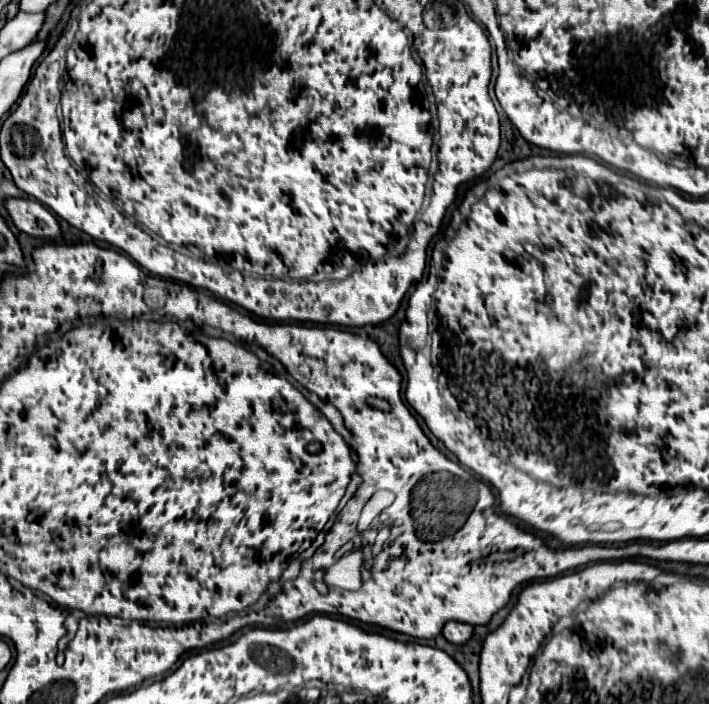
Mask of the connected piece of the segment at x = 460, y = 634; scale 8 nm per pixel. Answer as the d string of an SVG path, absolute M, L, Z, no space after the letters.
M449 621L445 627L443 627L443 637L449 641L449 643L465 643L469 641L469 637L473 635L473 627L467 625L467 623L459 623L459 621Z

